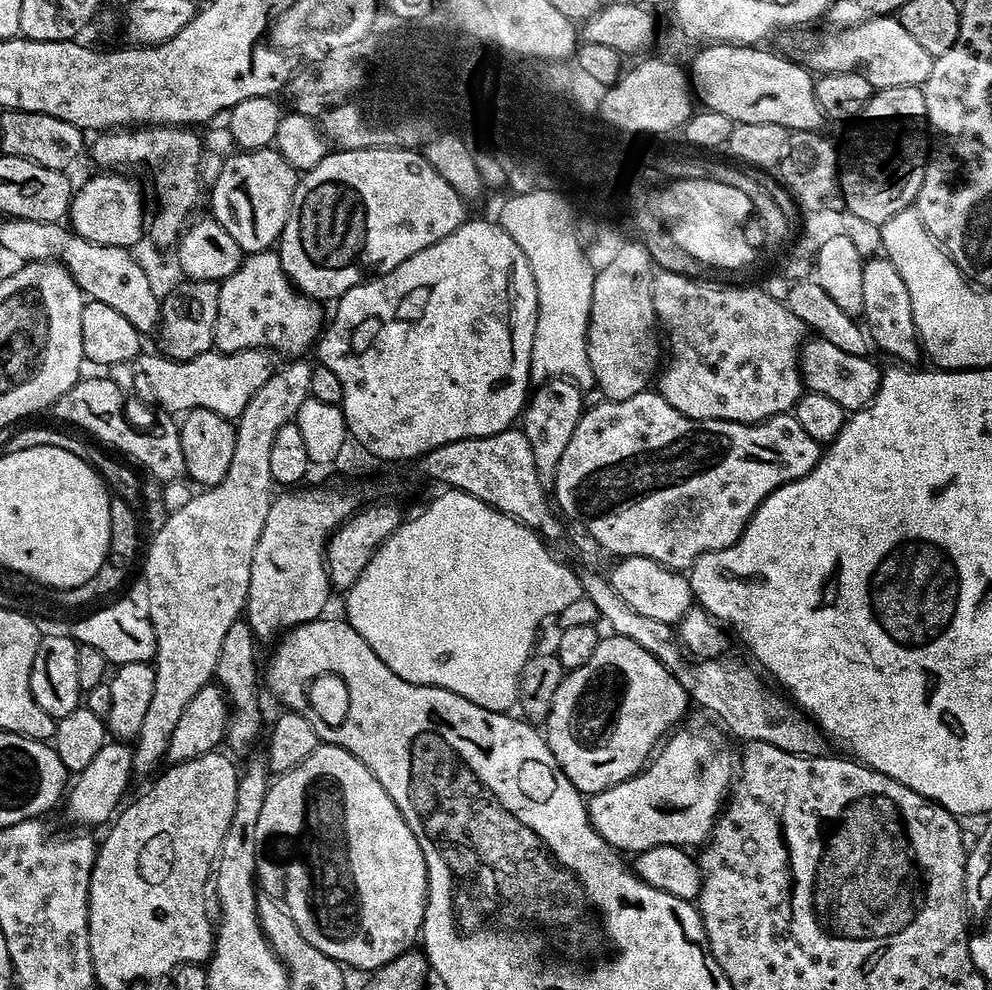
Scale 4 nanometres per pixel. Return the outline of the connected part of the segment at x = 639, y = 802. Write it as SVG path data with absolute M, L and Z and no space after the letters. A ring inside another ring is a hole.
M677 727L635 776L587 797L588 821L613 850L639 854L650 850L650 846L700 846L711 836L716 818L730 795L730 785L734 780L734 752L732 756L732 748L724 741L723 731L720 733L712 728L684 727Z

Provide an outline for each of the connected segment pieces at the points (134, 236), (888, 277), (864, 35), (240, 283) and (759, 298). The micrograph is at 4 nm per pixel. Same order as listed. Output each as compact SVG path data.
M104 170L99 174L100 176L92 176L88 181L85 182L84 185L77 187L72 194L72 205L68 207L67 219L69 221L72 220L72 224L70 223L71 231L75 232L77 236L81 236L82 238L86 238L90 242L98 242L102 246L118 246L119 248L126 248L129 250L135 249L135 244L139 242L140 239L145 239L146 236L146 215L144 216L144 196L140 193L140 188L135 184L134 181L131 180L131 175L128 174L117 174L112 170Z
M877 254L871 258L865 259L864 269L862 270L862 324L870 337L871 343L876 344L888 356L893 356L893 361L899 362L904 366L912 366L916 359L921 359L922 349L920 346L920 335L916 332L914 326L914 310L910 310L910 290L906 290L906 282L902 282L902 274L890 262L888 257L883 254Z
M895 15L879 16L873 20L862 22L858 26L850 26L839 30L827 30L828 32L806 32L808 30L796 30L785 42L783 51L788 59L803 64L809 72L813 74L823 74L826 72L857 72L870 82L873 89L893 88L894 86L914 86L921 87L926 78L930 78L933 56L918 43L909 32L906 26Z
M269 250L266 252L254 252L245 255L243 262L238 266L238 270L234 270L234 274L230 274L226 279L219 281L220 293L218 294L218 322L214 322L214 348L218 352L236 352L236 351L246 351L251 348L271 350L273 353L278 354L281 352L285 358L300 358L305 354L304 351L308 347L315 345L317 343L318 337L321 335L322 329L326 324L326 312L322 309L321 301L312 299L311 296L305 296L303 292L299 291L295 284L288 276L286 270L282 266L280 261L279 251Z
M656 272L654 278L654 310L658 321L659 331L666 341L666 352L672 357L667 357L662 371L658 376L658 391L674 410L686 414L695 420L733 420L743 424L759 424L762 420L769 420L771 416L788 414L795 409L796 403L802 395L802 381L800 374L800 349L806 340L806 327L798 315L791 312L782 301L775 301L763 287L758 288L719 288L716 284L703 284L700 280L691 280L680 272Z

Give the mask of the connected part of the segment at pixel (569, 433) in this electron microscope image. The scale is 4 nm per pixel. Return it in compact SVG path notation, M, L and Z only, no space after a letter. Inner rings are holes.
M567 378L545 380L540 388L529 395L522 413L522 431L526 442L530 442L530 450L534 450L534 466L538 470L538 478L544 489L548 490L556 483L558 462L562 462L562 454L570 438L574 438L574 430L581 416L586 411L584 396L580 393L581 385Z

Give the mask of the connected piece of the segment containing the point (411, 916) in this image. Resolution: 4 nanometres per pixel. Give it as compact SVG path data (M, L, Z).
M317 743L316 749L298 766L294 766L289 772L279 773L269 783L268 793L262 802L262 814L258 814L258 826L255 831L257 843L256 878L259 887L268 896L279 898L289 912L289 917L297 924L302 938L314 946L322 954L330 959L340 962L341 965L352 968L368 968L375 970L384 964L389 964L394 958L398 958L403 952L409 951L412 944L417 943L424 927L424 911L428 901L428 871L426 870L426 858L422 858L422 846L418 846L418 838L406 826L406 818L394 806L390 794L386 794L383 785L374 778L374 774L354 754L342 750L333 744Z

